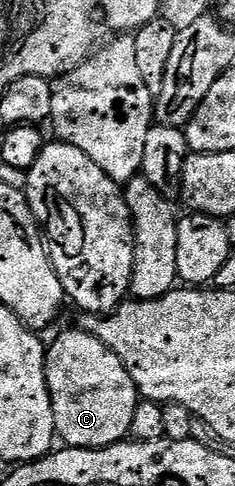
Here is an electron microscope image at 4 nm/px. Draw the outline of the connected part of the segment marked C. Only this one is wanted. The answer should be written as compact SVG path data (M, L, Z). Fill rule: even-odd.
M73 329L64 331L53 343L49 342L44 357L48 392L52 398L56 433L69 447L109 447L111 443L121 442L131 432L134 409L138 402L138 392L126 365L122 365L115 353L98 337L89 331Z

